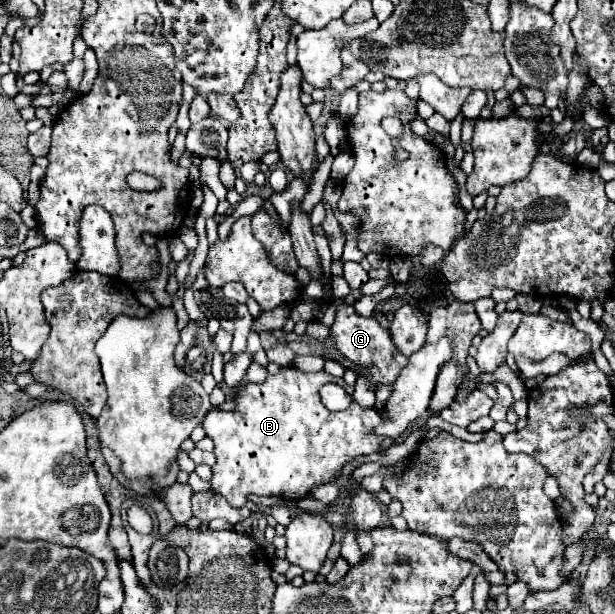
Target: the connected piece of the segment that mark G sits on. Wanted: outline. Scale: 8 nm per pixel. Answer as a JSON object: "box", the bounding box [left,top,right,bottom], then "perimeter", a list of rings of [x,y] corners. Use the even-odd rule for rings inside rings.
{"box":[330,306,408,388],"perimeter":[[[340,306],[336,310],[336,320],[330,326],[330,330],[332,330],[330,338],[332,338],[334,348],[340,350],[354,364],[360,364],[370,370],[370,374],[368,372],[362,372],[362,374],[372,384],[372,388],[376,388],[376,384],[392,384],[398,378],[400,370],[408,364],[408,358],[404,358],[396,350],[390,334],[386,330],[382,330],[382,326],[374,318],[358,316],[352,306]]]}

